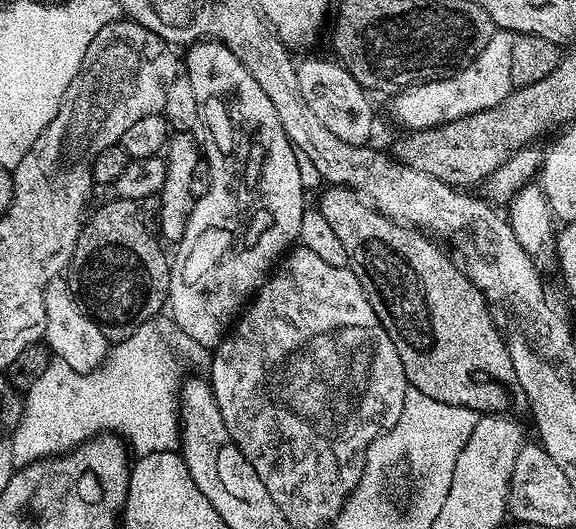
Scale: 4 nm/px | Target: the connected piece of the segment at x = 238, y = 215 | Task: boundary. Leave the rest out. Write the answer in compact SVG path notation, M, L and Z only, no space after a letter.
M210 39L191 45L187 52L182 68L194 89L201 125L208 127L204 140L202 136L202 156L209 164L210 184L205 197L195 197L186 230L175 245L167 307L170 312L172 308L170 319L180 331L201 348L212 350L228 335L230 325L268 281L281 257L299 241L306 207L304 176L300 173L301 157L288 141L286 130L282 130L282 122L278 122L274 102L254 82L254 74L242 66L240 59L225 44Z

